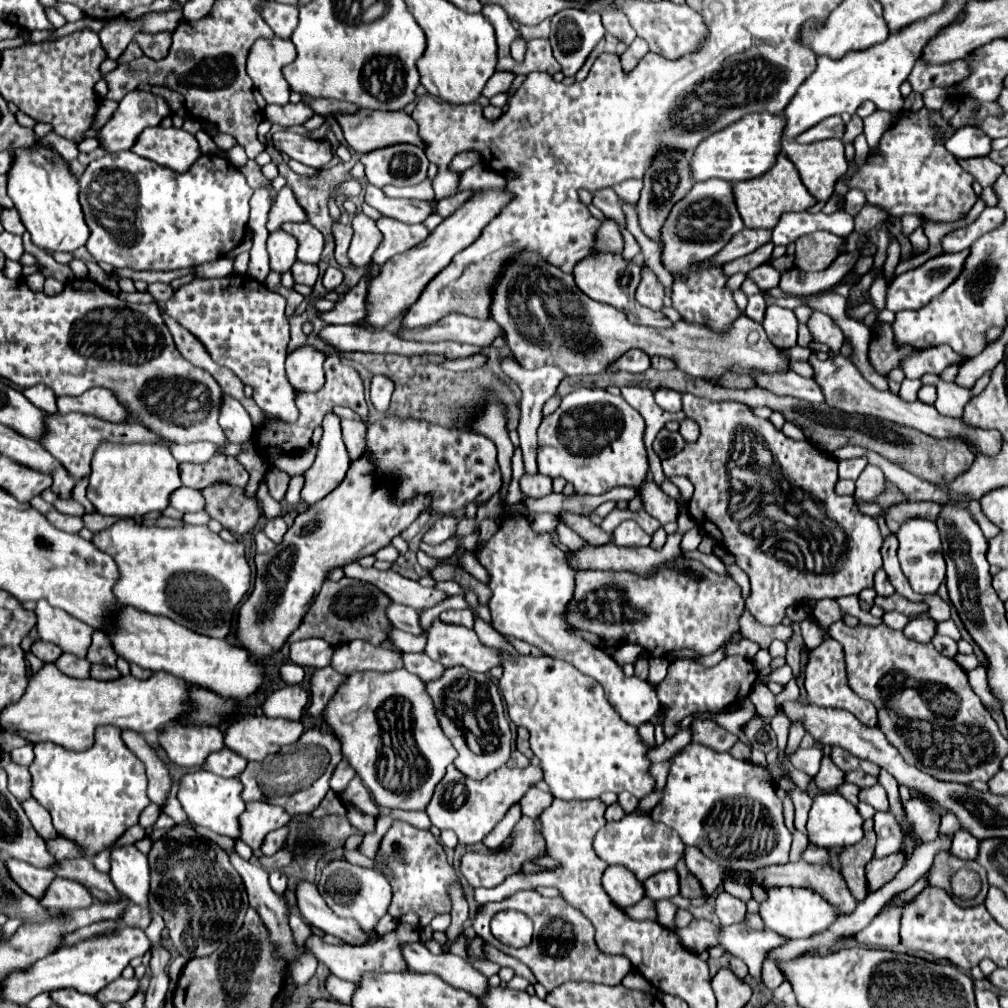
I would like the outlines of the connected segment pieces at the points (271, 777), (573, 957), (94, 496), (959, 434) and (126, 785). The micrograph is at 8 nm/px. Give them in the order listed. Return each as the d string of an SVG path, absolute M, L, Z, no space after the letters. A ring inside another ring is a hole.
M318 728L304 730L300 740L292 746L282 748L282 752L270 754L262 762L248 762L246 770L240 776L244 784L244 800L266 800L268 804L282 806L292 816L310 814L318 808L318 804L330 790L330 776L342 758L340 740L336 734L322 732Z
M518 892L504 902L486 904L486 906L482 906L482 912L474 920L474 930L486 944L492 944L500 952L524 962L532 970L536 980L548 992L552 988L558 988L558 984L566 984L570 980L590 980L590 982L598 980L598 984L616 986L616 984L622 984L622 978L632 970L632 964L624 956L608 956L608 954L602 954L596 946L588 946L588 944L596 944L592 922L588 918L584 918L582 912L568 906L568 902L562 896L546 898L538 892ZM500 910L524 912L534 922L534 936L526 948L510 948L510 946L498 942L490 934L490 920Z
M100 442L92 458L88 480L88 500L100 514L132 516L136 522L140 522L146 512L162 512L168 506L168 496L182 486L178 462L164 444Z
M842 354L836 356L828 356L826 360L820 360L818 356L810 356L810 364L816 370L816 382L822 386L822 392L826 396L826 404L834 406L842 412L848 414L860 414L860 416L874 416L874 418L882 418L900 426L908 426L908 428L916 428L926 436L932 438L962 438L962 440L972 440L976 444L976 448L980 452L984 452L984 456L996 456L1000 452L1000 432L982 432L976 428L968 428L960 418L948 418L936 412L934 406L924 404L920 400L916 402L904 402L900 396L890 394L890 392L882 392L876 390L862 374L860 370L852 364L850 358L844 358Z
M100 726L96 728L96 740L92 748L84 752L72 752L62 746L56 746L52 742L40 742L34 744L34 762L30 764L32 774L32 796L50 812L52 824L56 832L74 844L80 846L86 858L96 856L98 852L112 848L116 840L134 824L138 824L140 812L150 804L146 796L146 770L144 764L128 750L128 746L122 742L122 730L116 726Z

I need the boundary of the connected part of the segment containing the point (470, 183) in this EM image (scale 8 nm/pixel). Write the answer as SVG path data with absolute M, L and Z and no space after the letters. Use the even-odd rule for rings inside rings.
M476 164L462 172L460 190L480 190L480 188L500 188L506 184L506 178L498 172L492 172L486 164Z

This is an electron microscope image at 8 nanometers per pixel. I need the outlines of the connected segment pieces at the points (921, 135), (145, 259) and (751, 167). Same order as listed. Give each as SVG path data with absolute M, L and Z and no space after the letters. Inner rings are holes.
M922 108L918 112L902 112L900 120L886 130L886 134L880 140L878 146L878 154L876 156L868 156L866 164L862 168L856 168L854 162L850 162L850 170L846 172L848 176L848 186L850 188L860 188L866 194L868 204L874 204L886 212L890 212L890 216L904 216L904 214L916 214L920 216L924 222L934 220L934 222L954 222L960 220L964 214L970 212L970 208L974 206L974 202L978 200L978 196L972 190L972 176L968 176L968 172L964 172L958 164L958 160L944 148L944 140L948 136L952 136L954 128L942 120L940 112L934 114L936 126L930 128L928 124L928 110ZM938 130L946 130L946 136L942 142L934 142L934 136Z
M134 152L106 154L88 164L78 178L80 204L90 228L88 252L98 262L132 270L178 270L212 262L234 250L246 234L250 198L254 190L246 184L242 172L218 154L202 154L188 172L172 172Z
M758 112L756 116L744 116L728 128L702 140L692 158L692 178L694 182L720 178L728 182L752 180L766 174L774 164L780 152L780 140L784 136L784 116L770 116L770 112Z

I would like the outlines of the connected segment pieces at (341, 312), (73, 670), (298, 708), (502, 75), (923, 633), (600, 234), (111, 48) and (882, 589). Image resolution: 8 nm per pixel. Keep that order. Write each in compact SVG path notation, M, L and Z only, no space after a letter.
M362 280L358 286L354 286L346 296L338 302L338 306L332 312L324 312L320 318L330 324L360 324L368 316L368 284Z
M62 654L56 662L56 666L68 674L68 676L74 676L74 678L88 678L88 672L90 672L90 662L86 658L78 658L78 656L72 656L72 654Z
M288 684L270 692L262 704L266 716L280 716L288 720L298 720L302 710L306 708L310 698L310 690L302 684Z
M496 72L496 74L492 76L492 80L488 80L488 84L484 86L482 96L492 98L492 96L496 96L496 94L506 92L506 90L510 88L512 80L514 80L514 74L510 74L510 72Z
M926 614L910 618L908 626L904 628L904 634L916 642L930 642L936 636L936 622Z
M604 220L596 230L596 244L592 252L616 252L620 254L624 248L624 238L620 226L614 220Z
M124 18L110 20L100 32L100 42L104 44L104 50L108 52L108 58L118 60L118 56L126 50L126 46L132 42L134 34L142 30L142 22L128 22Z
M878 570L876 572L876 576L874 576L874 590L876 590L876 594L880 594L880 596L892 596L896 590L892 588L892 584L890 584L890 580L888 580L888 576L886 576L886 572L884 570Z

